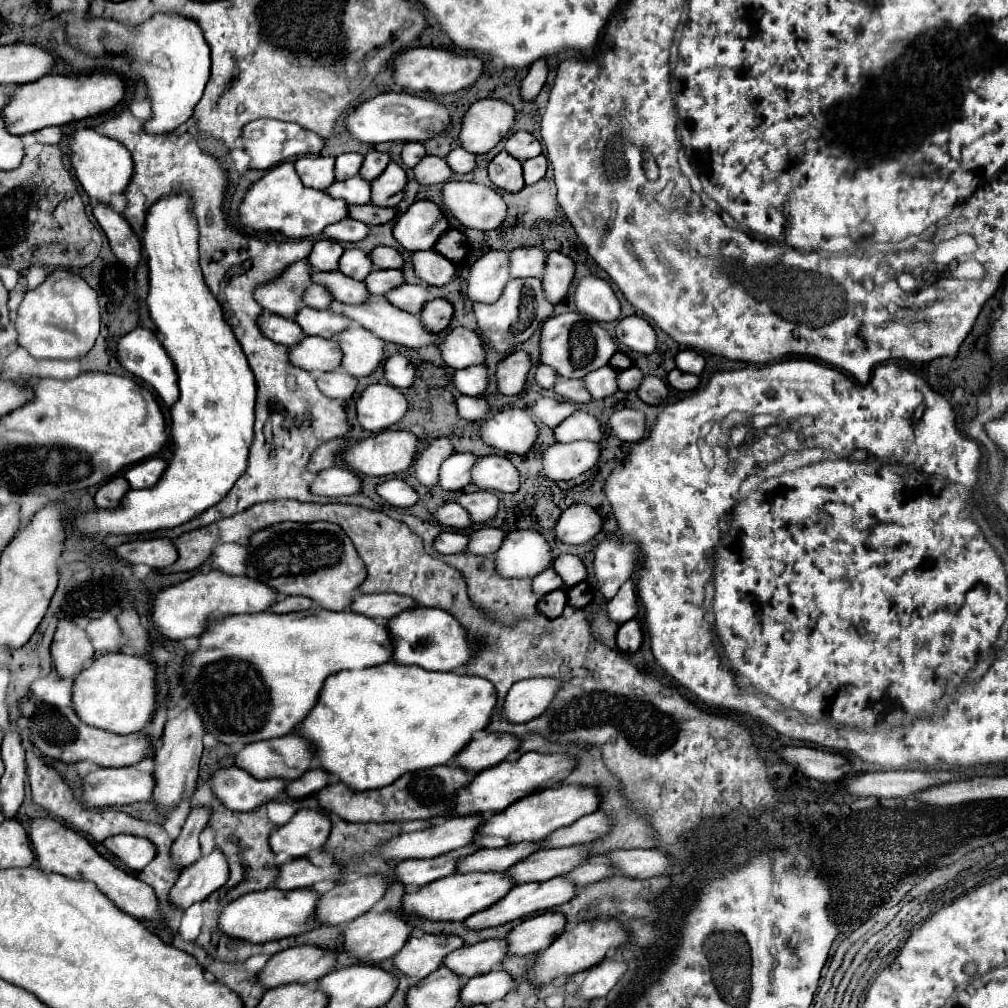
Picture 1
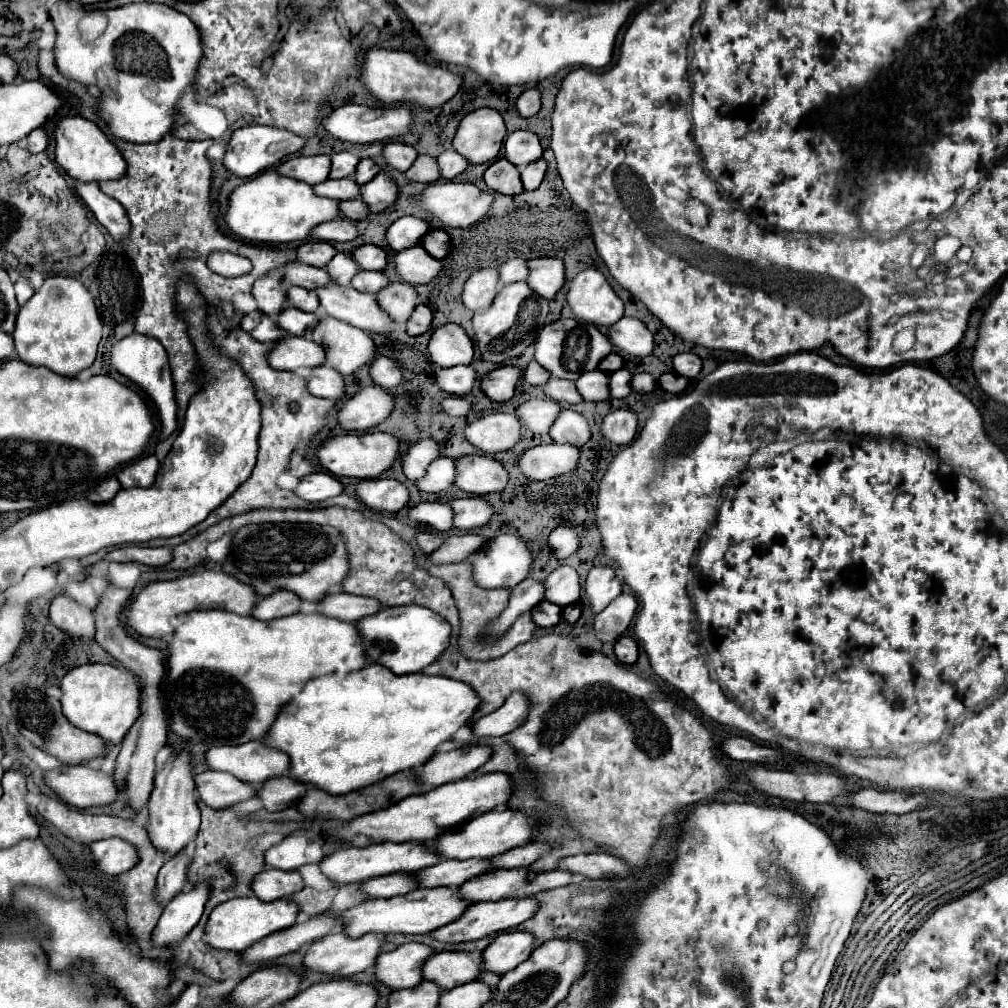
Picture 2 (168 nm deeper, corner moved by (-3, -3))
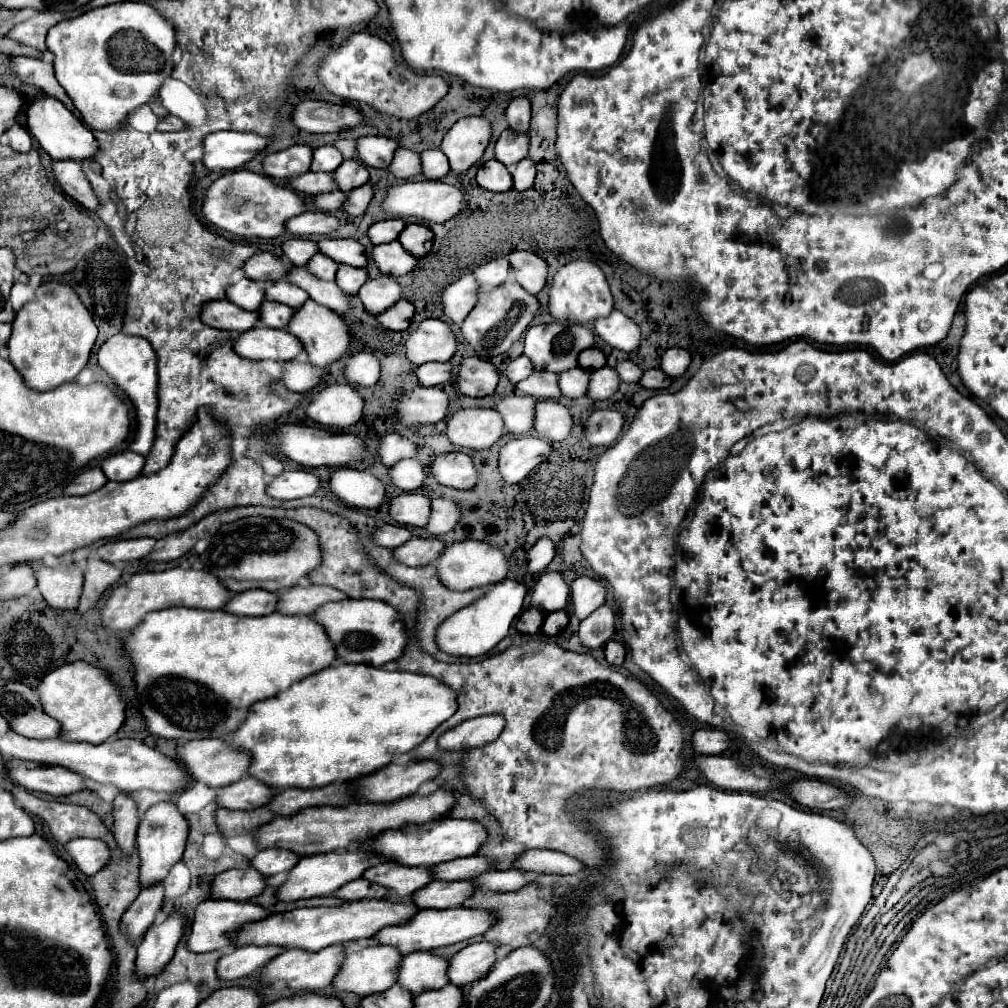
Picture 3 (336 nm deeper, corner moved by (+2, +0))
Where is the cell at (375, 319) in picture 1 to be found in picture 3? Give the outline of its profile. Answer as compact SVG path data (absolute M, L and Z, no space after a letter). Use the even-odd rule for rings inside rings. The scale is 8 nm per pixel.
M293 267L287 273L287 281L291 281L293 285L299 285L303 291L307 291L307 295L313 301L333 309L339 315L345 315L351 309L349 295L341 291L335 281L321 281L313 273L309 273L305 267Z

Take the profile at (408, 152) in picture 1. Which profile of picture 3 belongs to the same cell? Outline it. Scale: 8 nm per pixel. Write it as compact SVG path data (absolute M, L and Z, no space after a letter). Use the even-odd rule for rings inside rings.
M361 137L357 139L357 155L369 167L387 167L399 145L387 137Z

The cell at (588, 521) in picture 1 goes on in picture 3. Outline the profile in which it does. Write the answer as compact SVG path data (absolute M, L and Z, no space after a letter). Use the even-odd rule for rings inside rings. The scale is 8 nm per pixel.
M541 537L529 551L529 571L543 571L555 557L555 543L547 537Z

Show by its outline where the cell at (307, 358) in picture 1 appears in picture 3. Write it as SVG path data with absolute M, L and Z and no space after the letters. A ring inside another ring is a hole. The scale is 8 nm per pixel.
M251 329L237 335L233 343L237 355L247 359L273 359L273 361L291 361L303 353L301 341L289 335L285 329Z

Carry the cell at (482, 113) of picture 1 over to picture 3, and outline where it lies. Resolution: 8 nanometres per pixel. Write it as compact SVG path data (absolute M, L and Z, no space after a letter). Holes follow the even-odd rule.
M463 117L447 131L441 151L447 155L453 173L465 173L483 157L491 133L491 123L485 117Z

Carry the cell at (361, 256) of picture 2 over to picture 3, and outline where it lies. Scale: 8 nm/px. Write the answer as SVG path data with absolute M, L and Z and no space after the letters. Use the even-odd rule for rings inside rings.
M323 239L317 245L321 253L329 255L337 263L345 263L353 267L367 267L365 247L355 239Z

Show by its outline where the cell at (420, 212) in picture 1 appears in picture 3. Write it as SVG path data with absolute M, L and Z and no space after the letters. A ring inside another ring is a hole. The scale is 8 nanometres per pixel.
M387 219L387 221L379 221L373 223L369 227L369 239L373 245L381 245L381 243L391 243L397 241L401 231L405 229L403 219Z

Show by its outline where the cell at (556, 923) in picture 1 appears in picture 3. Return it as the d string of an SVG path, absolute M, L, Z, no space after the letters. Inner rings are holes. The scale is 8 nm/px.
M473 943L461 949L457 955L449 961L449 981L463 987L467 983L479 981L487 975L487 971L497 961L497 949L501 949L499 943Z

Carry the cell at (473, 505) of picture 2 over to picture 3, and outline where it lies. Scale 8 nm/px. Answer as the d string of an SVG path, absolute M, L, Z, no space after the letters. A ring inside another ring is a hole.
M433 499L431 501L431 517L429 517L429 523L427 523L425 529L433 537L445 535L447 531L451 531L457 525L459 517L461 517L461 509L455 501L451 501L451 499Z

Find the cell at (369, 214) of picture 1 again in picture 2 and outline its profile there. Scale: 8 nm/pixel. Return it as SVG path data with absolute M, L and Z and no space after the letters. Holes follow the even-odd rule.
M358 198L348 200L348 202L340 202L338 208L340 208L340 214L350 218L350 220L362 220L362 218L366 218L370 214L366 210L366 204L362 200L358 200Z

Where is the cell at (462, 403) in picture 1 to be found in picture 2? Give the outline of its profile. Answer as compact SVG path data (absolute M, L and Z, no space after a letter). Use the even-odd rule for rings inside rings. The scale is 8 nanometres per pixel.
M450 396L450 398L444 398L442 400L442 410L448 414L448 416L466 416L470 412L470 402L466 398L460 398L460 396Z

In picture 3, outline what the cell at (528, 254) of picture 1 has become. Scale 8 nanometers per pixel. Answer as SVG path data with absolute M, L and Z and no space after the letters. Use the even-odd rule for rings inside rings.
M501 257L501 259L493 259L489 263L485 263L485 267L477 267L473 271L477 283L481 285L483 291L489 291L501 283L505 283L511 275L511 267L509 267L509 261L507 257Z

